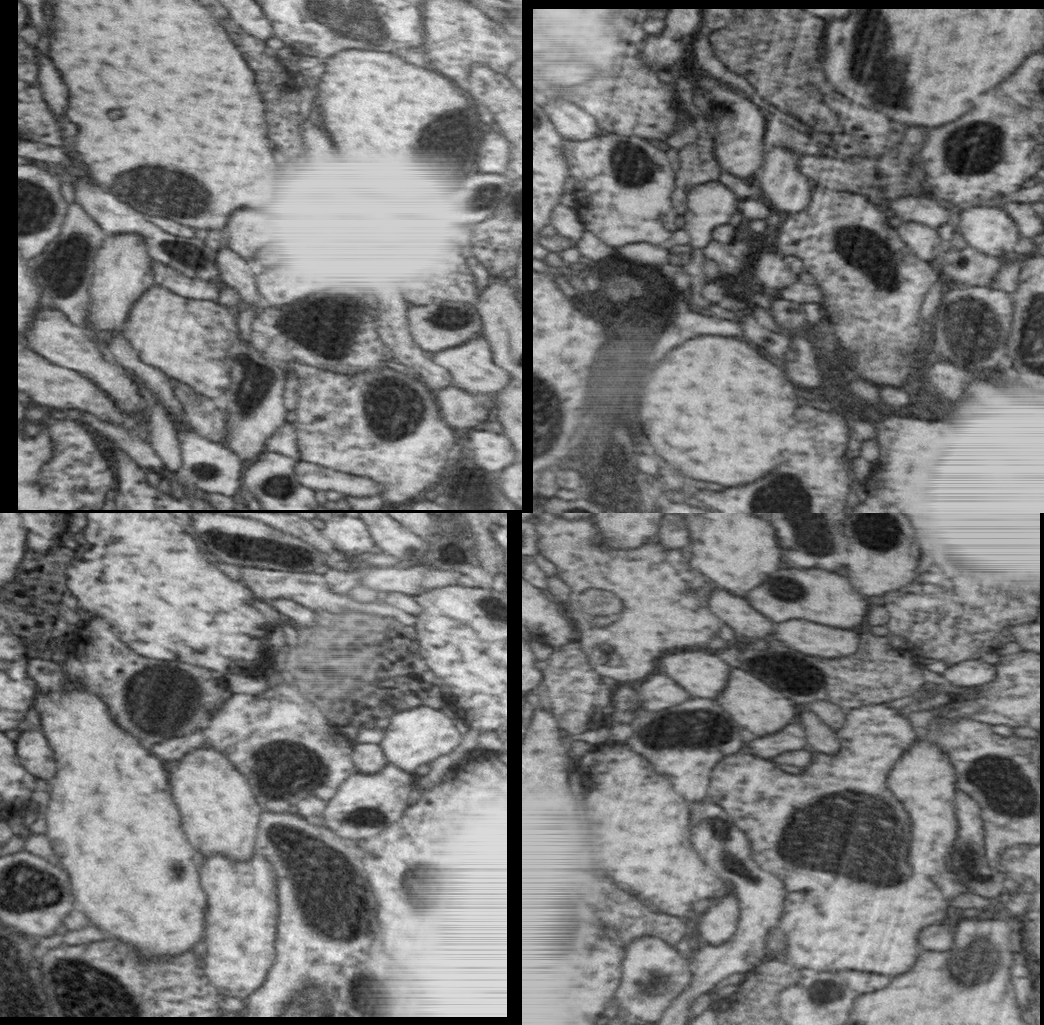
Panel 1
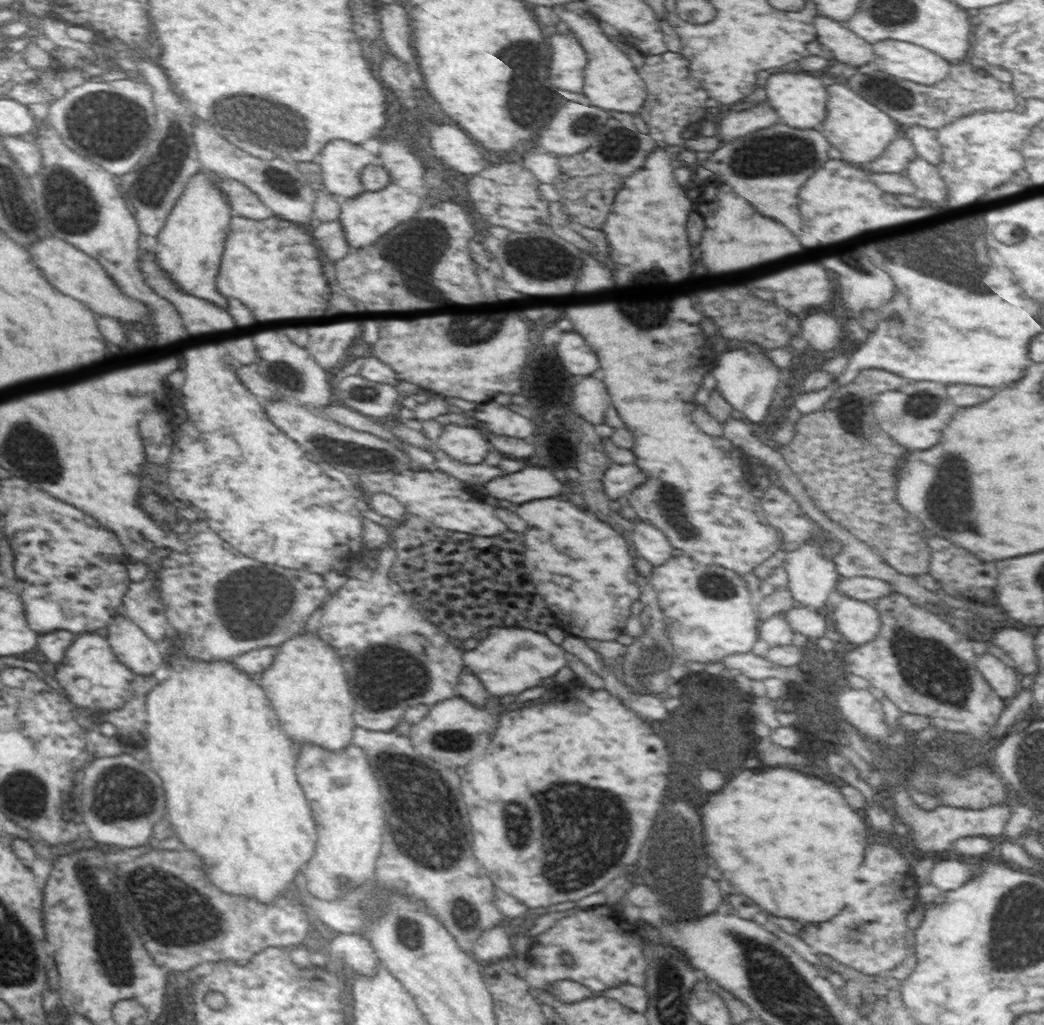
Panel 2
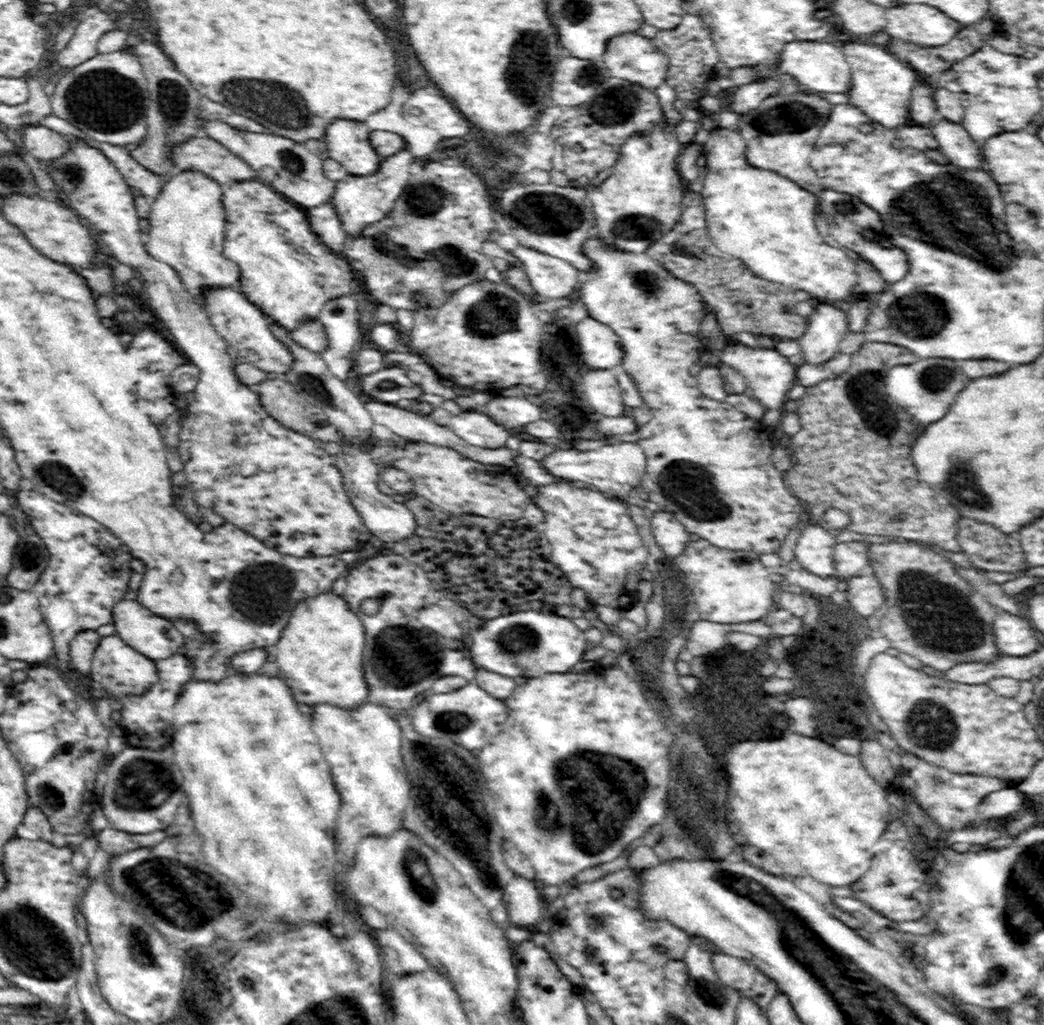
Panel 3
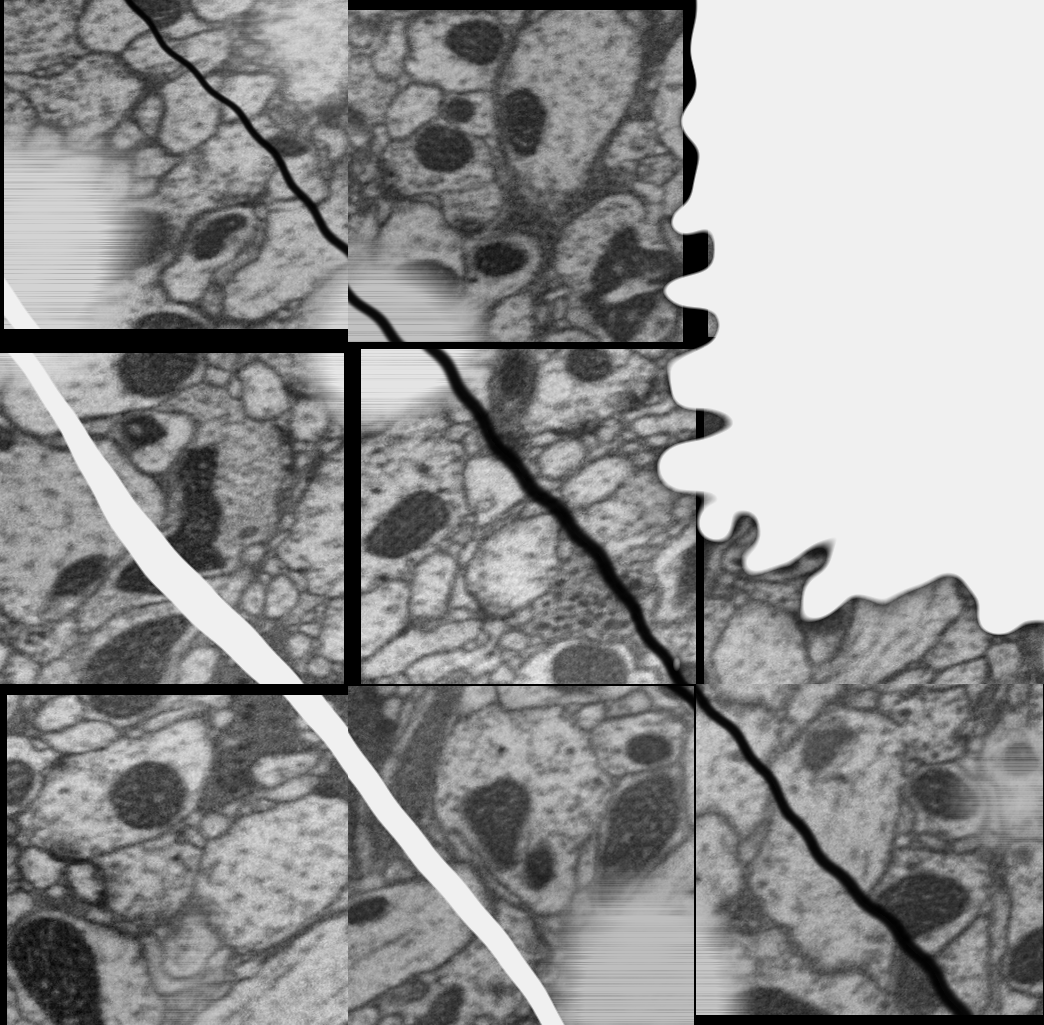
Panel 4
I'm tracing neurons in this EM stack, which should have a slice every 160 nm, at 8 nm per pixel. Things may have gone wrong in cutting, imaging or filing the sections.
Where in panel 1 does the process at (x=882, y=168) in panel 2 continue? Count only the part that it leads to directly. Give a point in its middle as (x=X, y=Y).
(x=792, y=737)

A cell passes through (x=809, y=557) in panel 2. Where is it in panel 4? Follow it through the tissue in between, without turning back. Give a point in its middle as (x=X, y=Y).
(x=281, y=595)

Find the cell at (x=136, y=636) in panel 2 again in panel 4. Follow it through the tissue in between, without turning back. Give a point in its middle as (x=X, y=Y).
(x=968, y=638)

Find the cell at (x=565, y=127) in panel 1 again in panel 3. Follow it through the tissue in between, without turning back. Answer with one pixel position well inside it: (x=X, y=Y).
(x=671, y=534)

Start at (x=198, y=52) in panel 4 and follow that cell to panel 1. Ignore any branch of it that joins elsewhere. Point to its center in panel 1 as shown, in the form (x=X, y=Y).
(x=735, y=611)

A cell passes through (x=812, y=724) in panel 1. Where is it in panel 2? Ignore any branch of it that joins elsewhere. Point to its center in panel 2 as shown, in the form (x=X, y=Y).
(x=926, y=176)

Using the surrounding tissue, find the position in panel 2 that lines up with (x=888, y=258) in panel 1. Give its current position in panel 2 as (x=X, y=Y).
(x=968, y=684)

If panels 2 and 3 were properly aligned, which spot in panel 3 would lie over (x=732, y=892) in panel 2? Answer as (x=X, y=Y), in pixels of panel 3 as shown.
(x=762, y=850)

